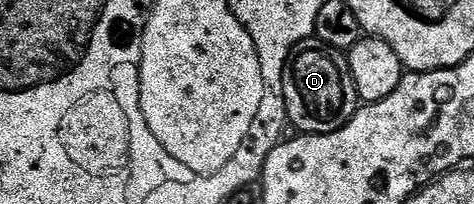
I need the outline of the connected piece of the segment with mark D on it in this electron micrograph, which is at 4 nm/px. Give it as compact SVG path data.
M315 39L303 41L292 48L288 62L284 64L282 87L284 88L284 111L287 120L290 122L291 128L293 125L296 131L304 135L338 131L352 118L358 108L356 88L354 79L350 75L347 56L341 50Z

